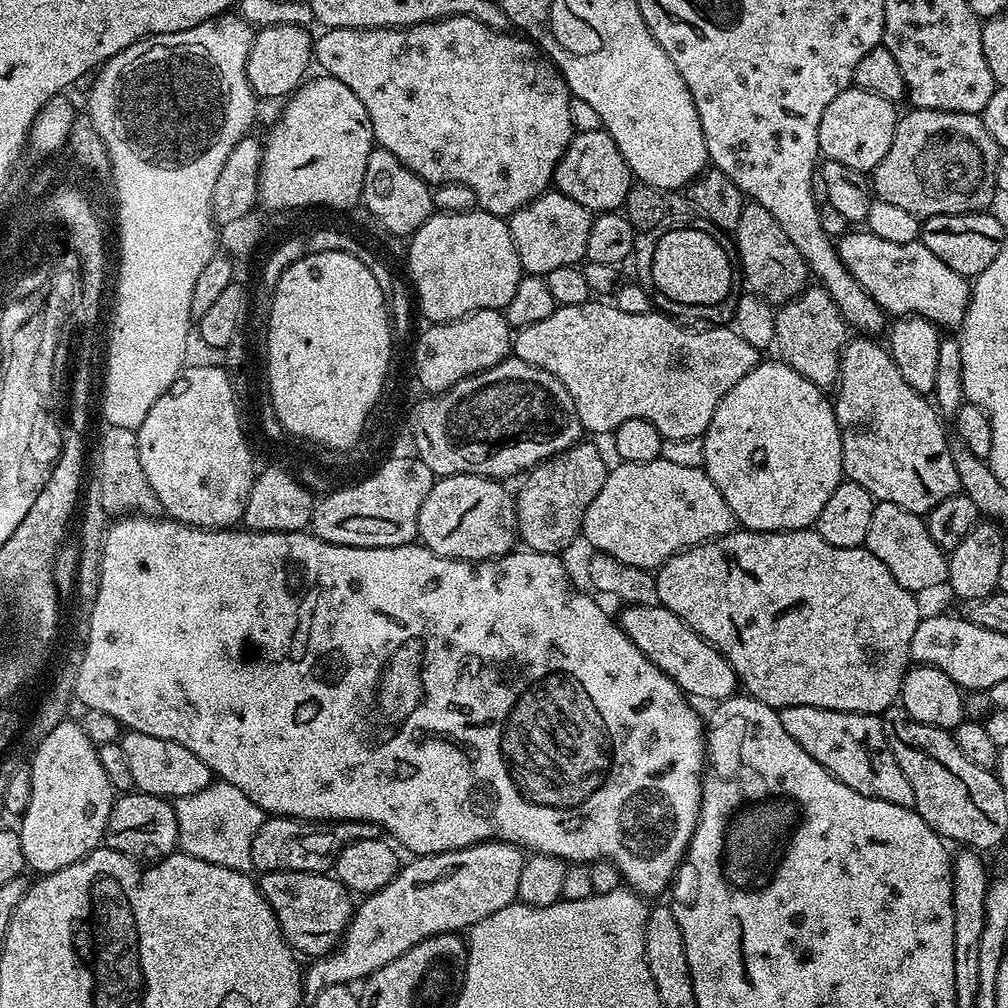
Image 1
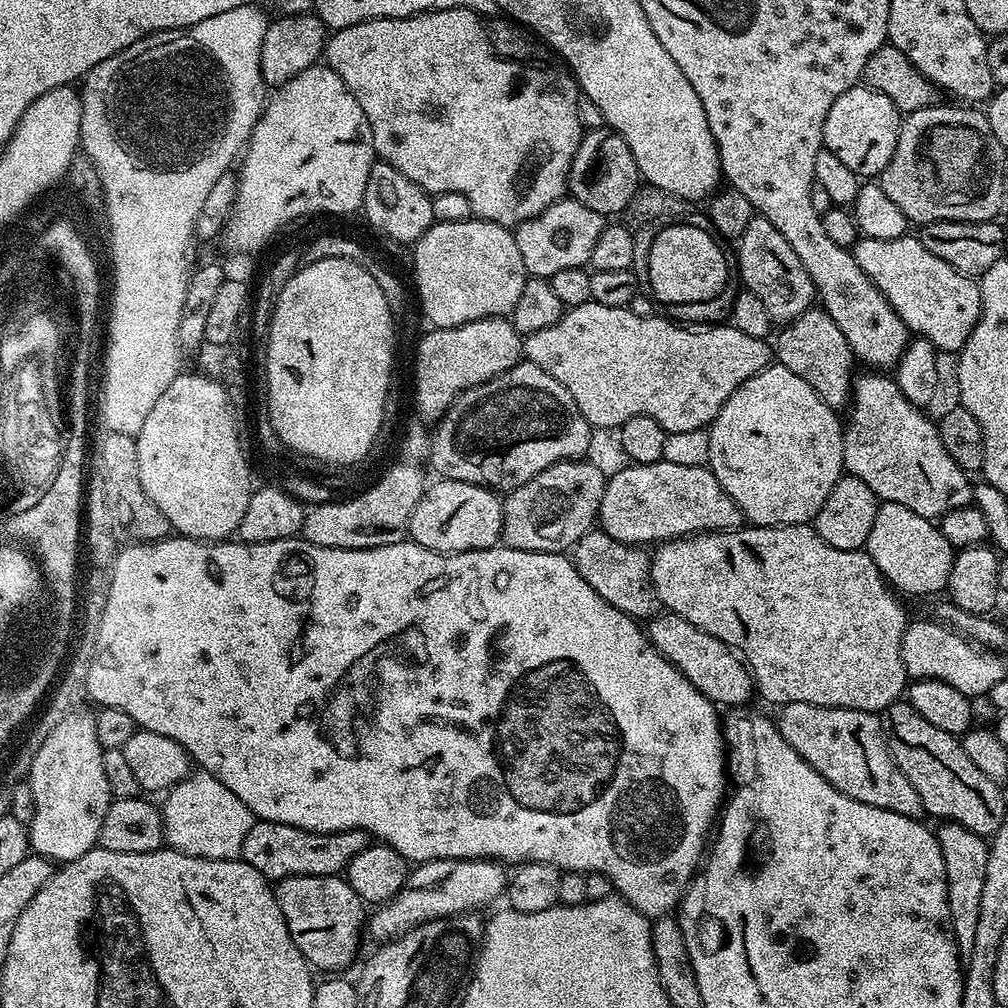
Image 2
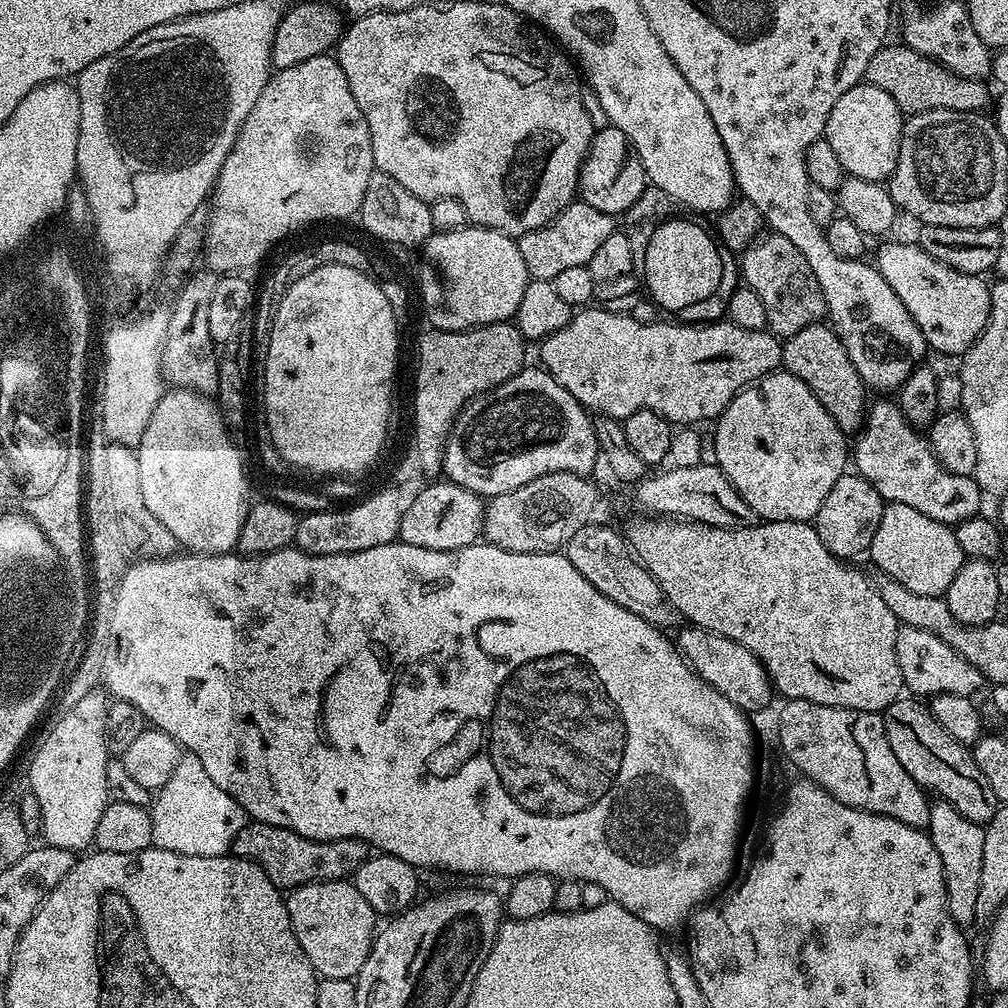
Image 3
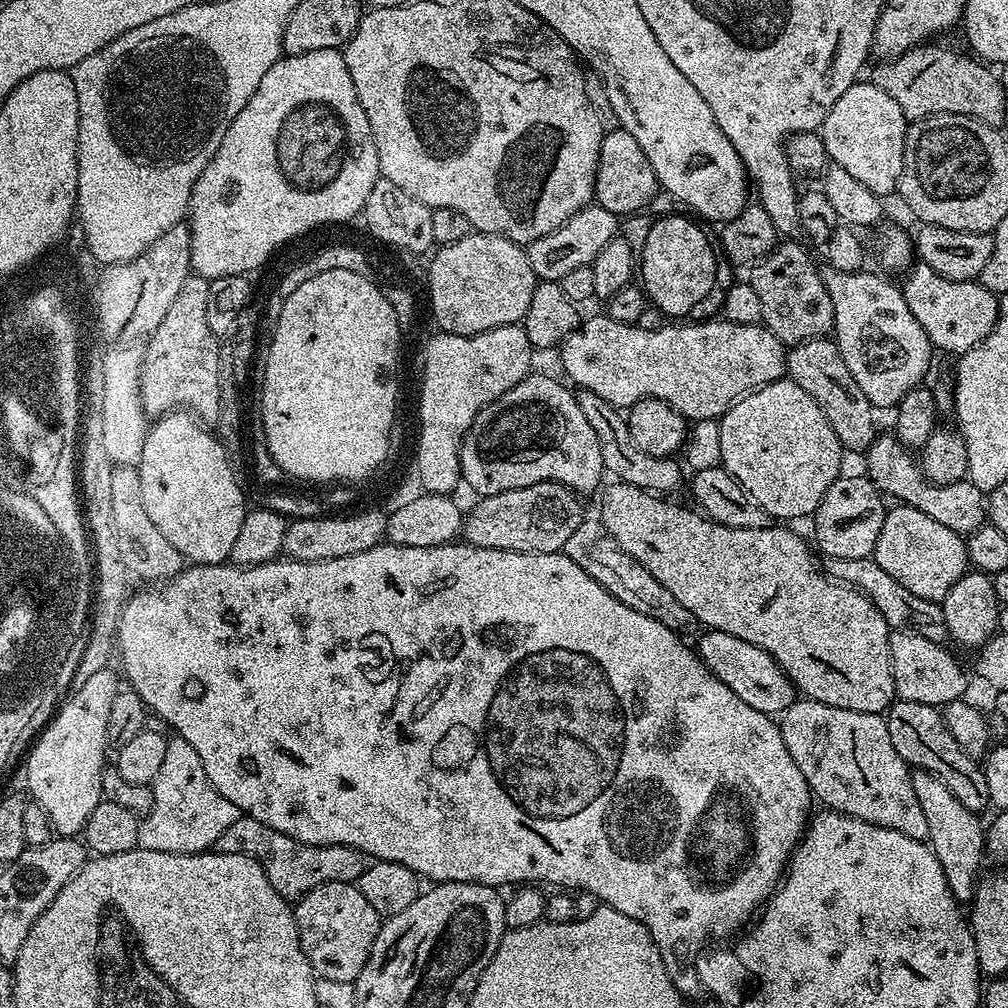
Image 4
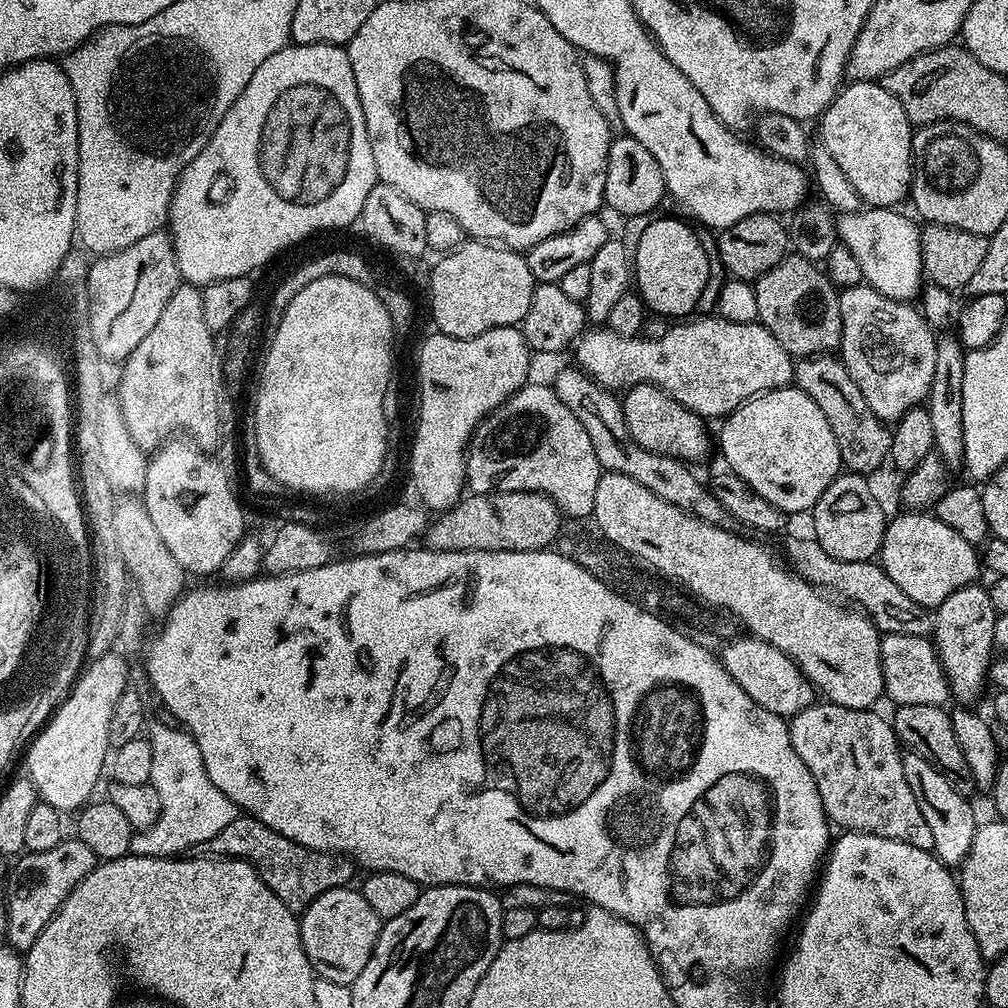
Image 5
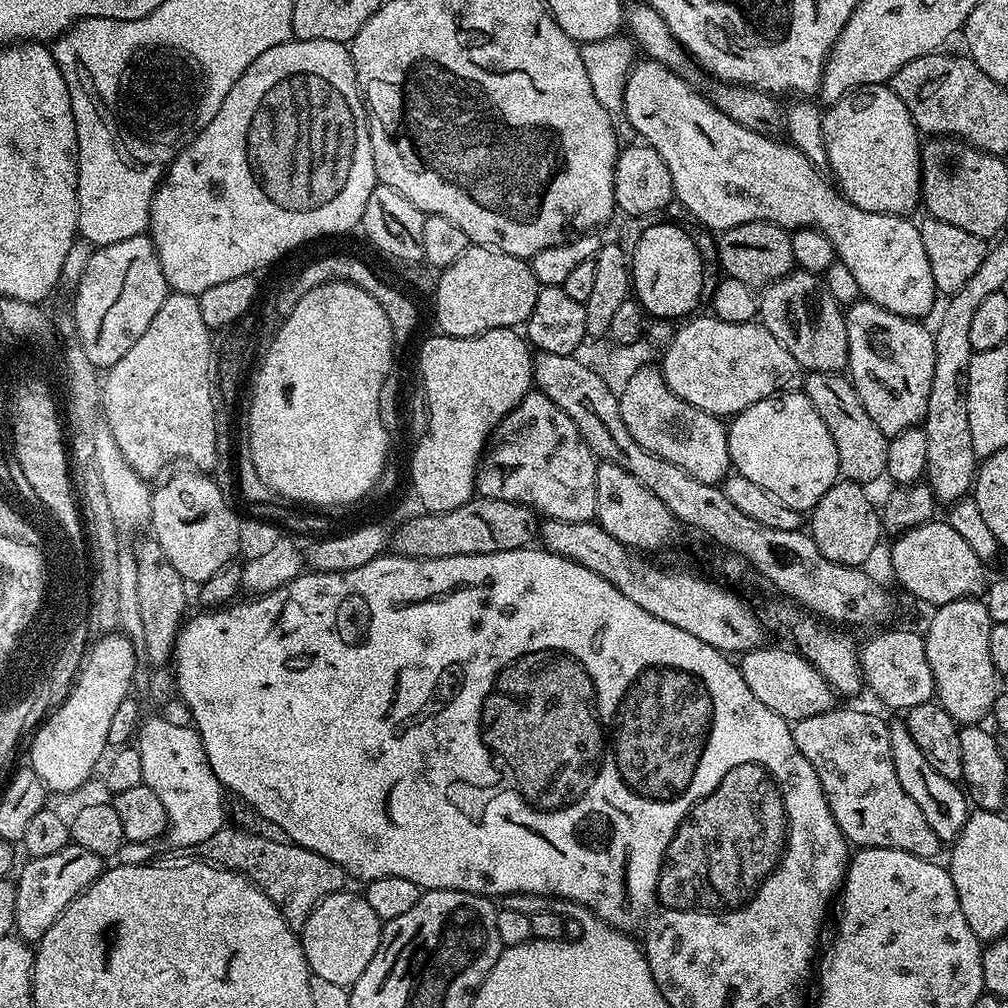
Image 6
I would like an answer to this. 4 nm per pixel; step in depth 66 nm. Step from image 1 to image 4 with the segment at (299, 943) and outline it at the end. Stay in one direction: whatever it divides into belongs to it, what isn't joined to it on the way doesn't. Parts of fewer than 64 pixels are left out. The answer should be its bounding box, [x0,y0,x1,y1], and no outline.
[295,882,382,982]

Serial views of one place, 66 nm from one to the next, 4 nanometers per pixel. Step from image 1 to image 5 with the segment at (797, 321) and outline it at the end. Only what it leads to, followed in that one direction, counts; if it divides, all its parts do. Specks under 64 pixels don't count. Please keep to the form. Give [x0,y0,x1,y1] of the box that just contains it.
[794,354,892,474]

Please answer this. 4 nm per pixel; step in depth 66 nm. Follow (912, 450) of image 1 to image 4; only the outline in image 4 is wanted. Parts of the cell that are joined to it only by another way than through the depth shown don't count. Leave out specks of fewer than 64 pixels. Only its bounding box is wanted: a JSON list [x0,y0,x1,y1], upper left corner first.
[866,435,986,534]

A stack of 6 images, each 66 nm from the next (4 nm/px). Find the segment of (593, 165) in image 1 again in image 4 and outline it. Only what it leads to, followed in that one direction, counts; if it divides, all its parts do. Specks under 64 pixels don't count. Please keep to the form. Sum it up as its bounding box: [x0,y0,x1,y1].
[595,127,656,218]

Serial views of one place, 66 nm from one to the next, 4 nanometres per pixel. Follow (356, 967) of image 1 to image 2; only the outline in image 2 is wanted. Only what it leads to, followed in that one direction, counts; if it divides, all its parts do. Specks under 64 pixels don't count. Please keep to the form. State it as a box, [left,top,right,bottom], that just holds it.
[366,860,509,942]

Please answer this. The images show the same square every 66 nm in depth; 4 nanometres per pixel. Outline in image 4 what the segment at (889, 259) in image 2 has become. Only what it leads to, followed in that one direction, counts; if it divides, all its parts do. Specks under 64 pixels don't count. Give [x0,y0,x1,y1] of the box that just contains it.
[902,263,999,354]

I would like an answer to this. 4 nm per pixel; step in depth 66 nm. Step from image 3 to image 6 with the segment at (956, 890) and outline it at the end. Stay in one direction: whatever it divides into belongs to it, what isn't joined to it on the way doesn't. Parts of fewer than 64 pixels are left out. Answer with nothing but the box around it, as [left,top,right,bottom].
[888,718,970,842]

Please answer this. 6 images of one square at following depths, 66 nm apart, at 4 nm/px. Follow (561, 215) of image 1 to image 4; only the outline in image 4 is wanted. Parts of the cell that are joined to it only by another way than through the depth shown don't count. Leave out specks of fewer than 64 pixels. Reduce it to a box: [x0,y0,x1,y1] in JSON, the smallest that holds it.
[527,202,618,282]

